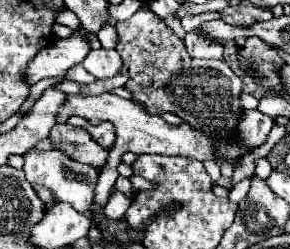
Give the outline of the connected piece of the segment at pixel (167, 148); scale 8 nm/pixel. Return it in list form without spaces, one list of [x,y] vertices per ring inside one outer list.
[[[100,94],[100,96],[66,96],[66,104],[60,108],[56,120],[58,122],[66,122],[70,116],[80,116],[86,118],[90,124],[100,124],[104,120],[112,122],[116,128],[116,140],[110,149],[106,164],[100,168],[100,180],[96,186],[96,202],[106,206],[108,194],[114,190],[114,185],[119,173],[117,166],[120,164],[120,156],[124,152],[134,152],[134,154],[166,154],[166,156],[184,156],[184,158],[194,158],[200,162],[212,160],[220,166],[222,176],[232,176],[234,172],[234,162],[230,160],[218,160],[216,154],[216,146],[222,142],[218,138],[212,138],[208,134],[202,134],[202,130],[196,130],[192,126],[188,126],[186,122],[182,122],[180,126],[172,126],[168,124],[160,114],[148,114],[148,110],[144,110],[144,106],[140,106],[134,100],[126,100],[120,98],[116,94]]]

